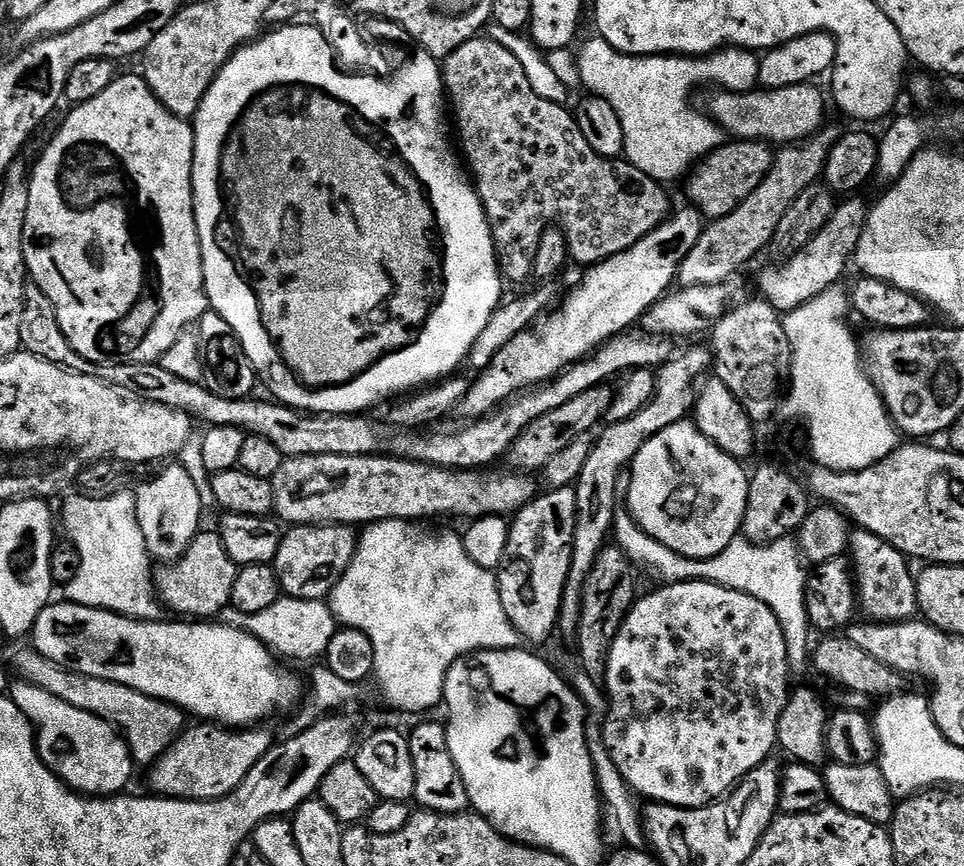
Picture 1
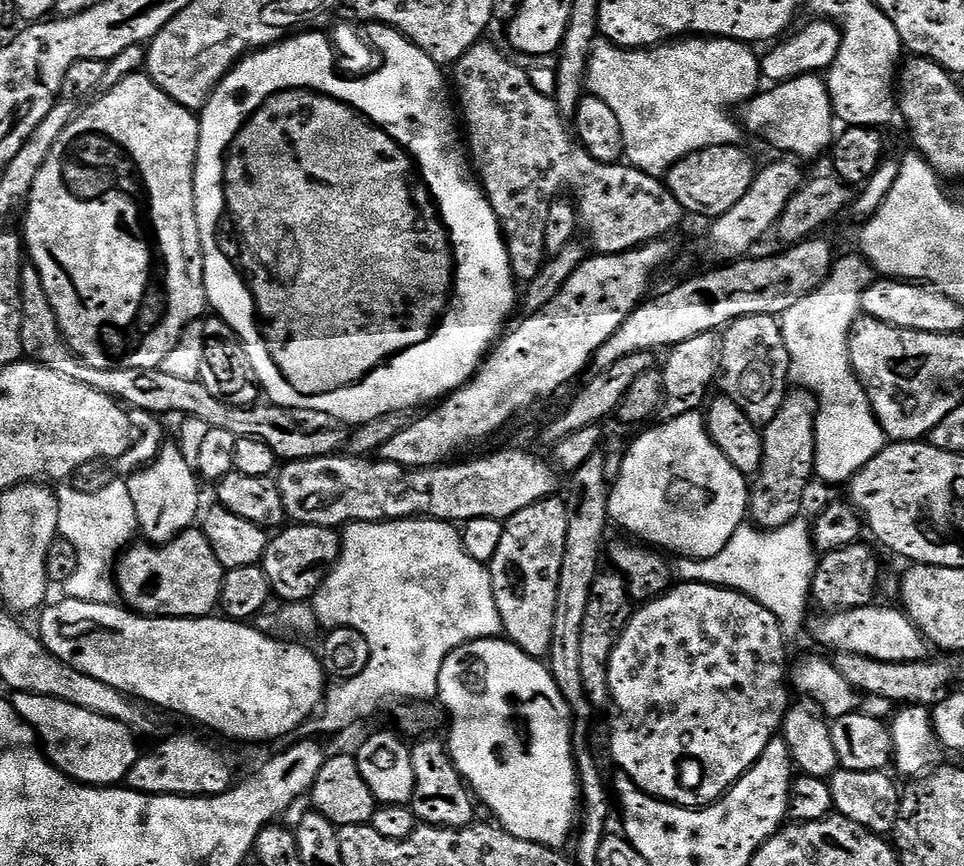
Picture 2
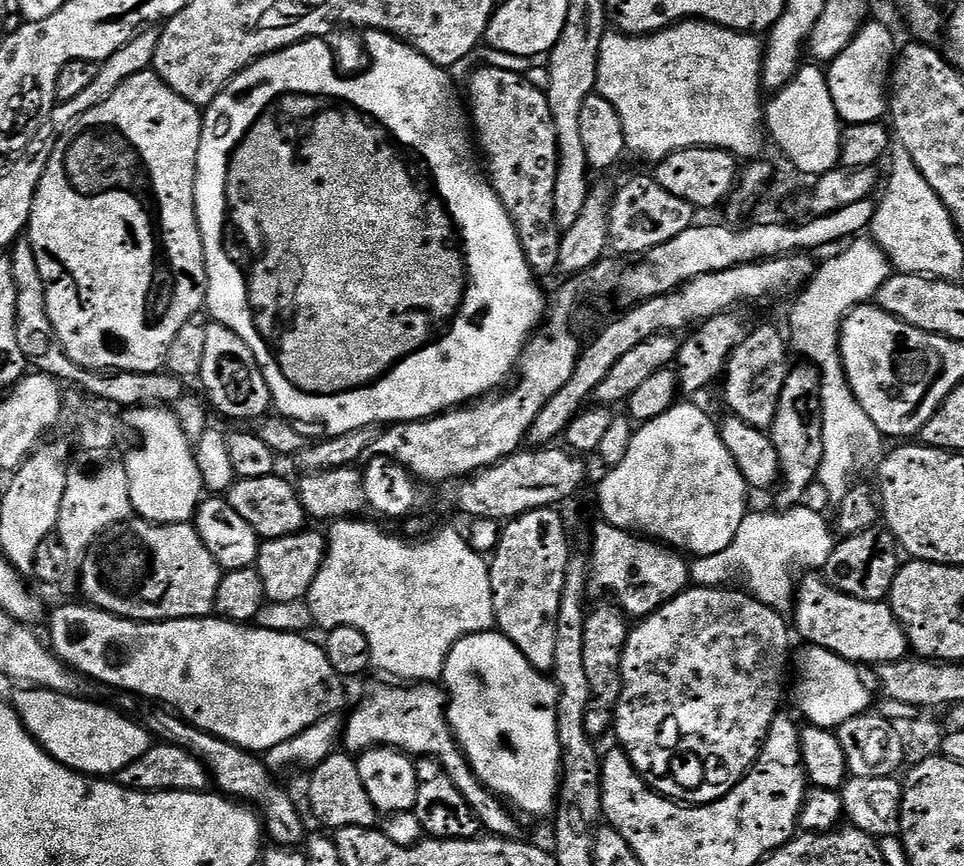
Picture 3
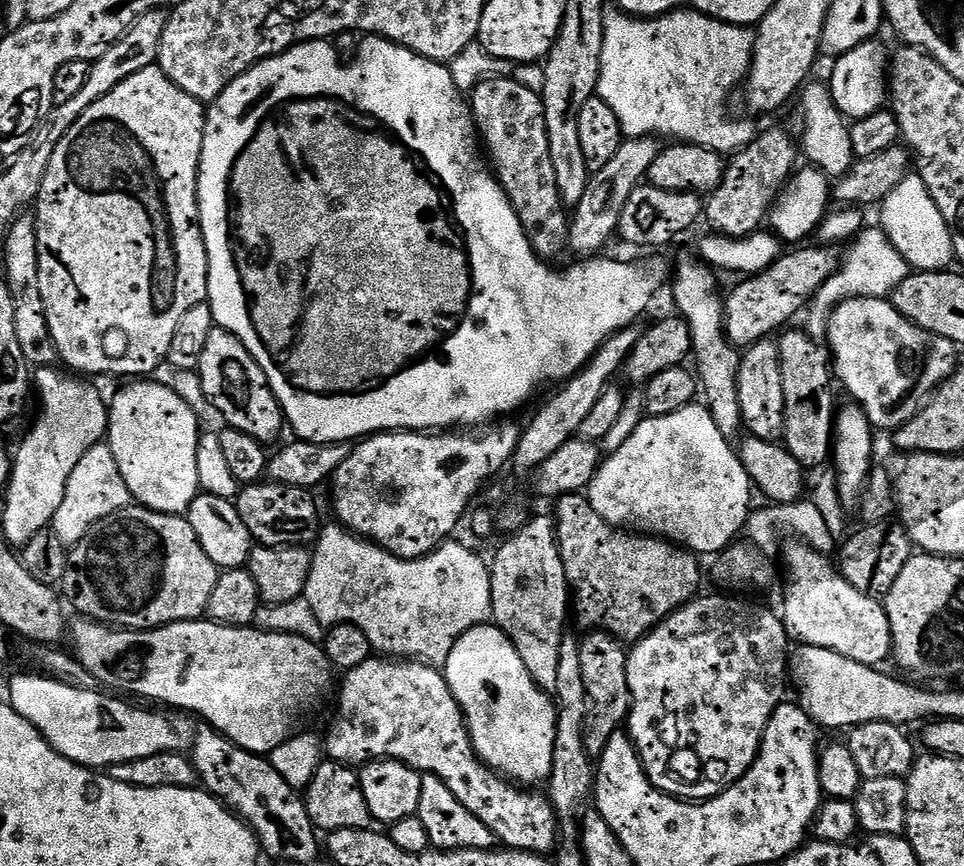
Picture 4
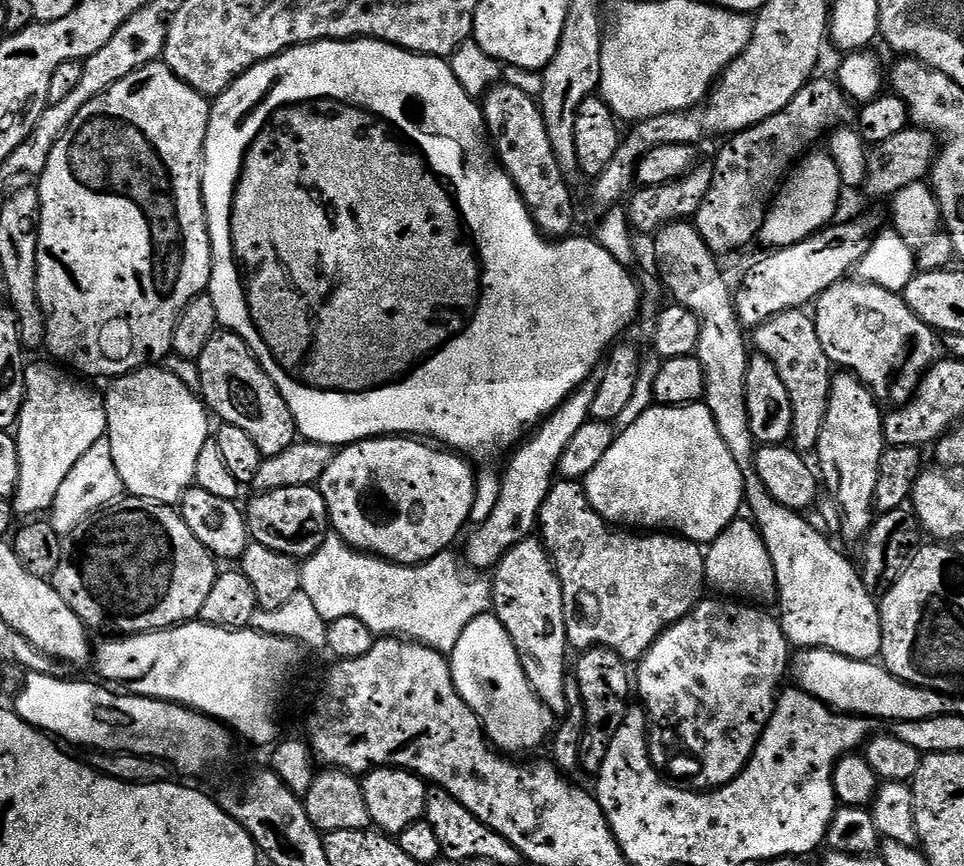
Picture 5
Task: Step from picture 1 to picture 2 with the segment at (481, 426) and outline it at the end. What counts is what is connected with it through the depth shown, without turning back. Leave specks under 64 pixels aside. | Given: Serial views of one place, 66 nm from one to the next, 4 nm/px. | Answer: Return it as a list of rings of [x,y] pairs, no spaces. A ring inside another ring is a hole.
[[[28,262],[20,269],[20,305],[22,306],[22,350],[24,356],[33,364],[40,364],[46,370],[55,370],[58,374],[66,374],[66,378],[74,378],[74,382],[78,382],[82,386],[90,386],[94,390],[98,390],[107,396],[113,396],[121,404],[129,409],[137,412],[150,412],[153,414],[161,414],[160,412],[177,412],[177,417],[183,418],[193,416],[200,418],[210,428],[218,430],[226,430],[229,434],[234,434],[237,440],[242,438],[258,438],[258,442],[266,442],[266,446],[270,446],[270,450],[274,450],[277,461],[287,462],[290,460],[313,460],[314,458],[322,458],[323,456],[337,455],[345,447],[345,433],[340,433],[339,427],[336,428],[320,428],[317,432],[307,432],[287,408],[280,408],[271,402],[257,402],[251,408],[239,408],[238,406],[230,406],[226,402],[222,402],[218,398],[214,398],[214,394],[210,394],[210,390],[206,390],[206,386],[201,384],[199,380],[191,380],[190,378],[177,378],[174,374],[166,374],[161,368],[111,368],[110,370],[102,370],[95,368],[89,364],[85,364],[75,352],[72,351],[68,341],[64,339],[64,333],[60,330],[60,323],[54,314],[54,310],[50,306],[50,298],[46,298],[46,290],[42,286],[42,278],[38,274],[38,270],[32,263]]]

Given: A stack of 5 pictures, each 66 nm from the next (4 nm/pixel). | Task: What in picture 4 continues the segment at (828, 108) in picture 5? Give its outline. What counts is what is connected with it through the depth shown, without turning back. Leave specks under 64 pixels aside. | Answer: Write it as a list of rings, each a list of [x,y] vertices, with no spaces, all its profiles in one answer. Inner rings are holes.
[[[780,128],[763,129],[747,148],[736,152],[727,161],[724,180],[706,200],[706,220],[716,227],[713,229],[721,236],[748,236],[757,231],[793,175],[796,156],[798,160],[797,141]]]

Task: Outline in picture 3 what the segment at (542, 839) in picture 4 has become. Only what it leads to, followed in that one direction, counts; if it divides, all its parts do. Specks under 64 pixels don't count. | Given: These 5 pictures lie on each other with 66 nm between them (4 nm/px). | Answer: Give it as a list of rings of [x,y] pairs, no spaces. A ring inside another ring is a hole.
[[[412,682],[407,686],[396,686],[400,688],[376,688],[356,709],[352,717],[347,717],[342,733],[342,744],[349,753],[359,754],[367,752],[369,748],[383,746],[386,748],[398,748],[401,752],[413,758],[431,758],[436,760],[444,768],[444,773],[458,786],[462,798],[474,810],[474,814],[480,819],[481,825],[493,836],[512,838],[517,835],[516,820],[513,809],[495,792],[489,790],[478,777],[474,769],[468,765],[468,758],[457,740],[455,732],[452,731],[452,721],[448,718],[449,705],[446,703],[446,696],[435,683]]]

